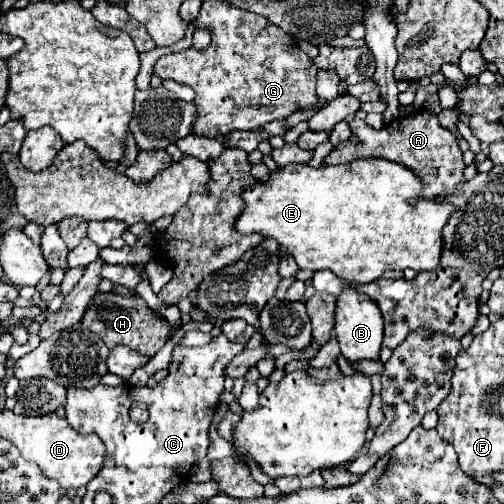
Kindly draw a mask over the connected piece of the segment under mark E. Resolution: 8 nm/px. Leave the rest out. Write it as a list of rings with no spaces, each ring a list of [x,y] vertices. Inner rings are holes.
[[[356,159],[352,165],[338,167],[310,167],[286,165],[270,173],[270,183],[258,183],[242,193],[246,209],[236,221],[236,229],[244,235],[260,233],[280,243],[280,253],[290,253],[300,269],[320,271],[330,269],[344,281],[370,283],[376,281],[384,269],[414,269],[416,273],[434,271],[442,255],[442,227],[454,213],[454,205],[438,201],[438,197],[422,197],[424,181],[406,165],[386,159]],[[416,199],[412,205],[410,201]]]

